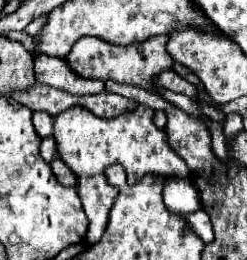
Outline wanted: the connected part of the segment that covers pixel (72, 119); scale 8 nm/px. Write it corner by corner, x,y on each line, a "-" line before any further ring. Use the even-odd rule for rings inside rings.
74,106
60,116
54,118
54,140
56,150
62,162
78,176
78,196
82,202
86,202
86,216
90,220
90,228
86,234
86,242
94,244
102,238
110,208
116,200
116,188
112,188
106,182
104,170
110,164
122,164
128,174
128,184
136,184
146,174
158,174
164,178
190,178
190,170
186,170
186,162
166,146
166,134
162,134
160,128
152,124
154,110
146,106
138,106
136,112
106,120
106,118
94,118
86,108

